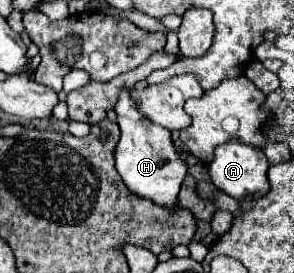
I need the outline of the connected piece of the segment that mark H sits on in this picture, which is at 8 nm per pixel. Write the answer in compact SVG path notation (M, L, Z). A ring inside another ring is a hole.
M129 87L121 89L113 111L117 113L117 125L121 127L121 139L115 149L117 173L121 175L129 191L133 191L135 195L143 199L151 199L153 203L163 205L163 207L175 207L179 187L189 167L185 159L177 153L171 139L171 131L149 123L149 119L137 109L137 103L133 101Z

